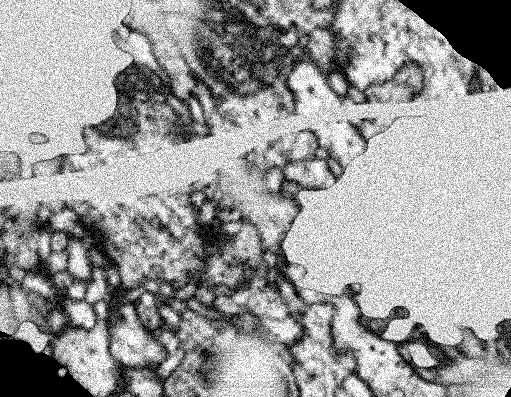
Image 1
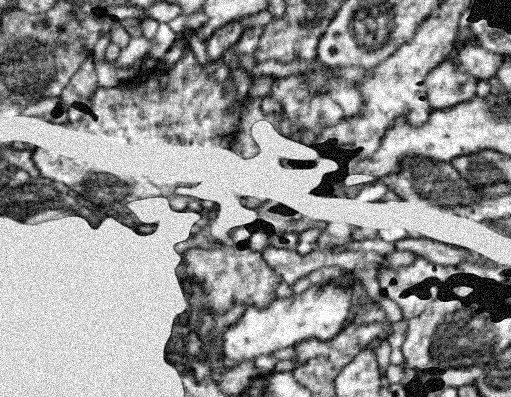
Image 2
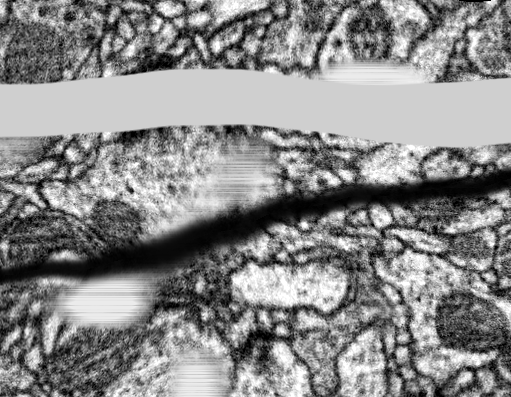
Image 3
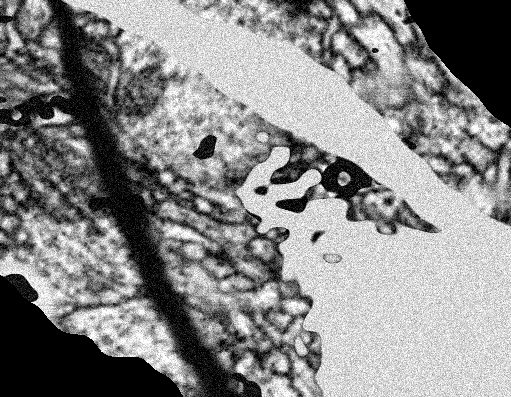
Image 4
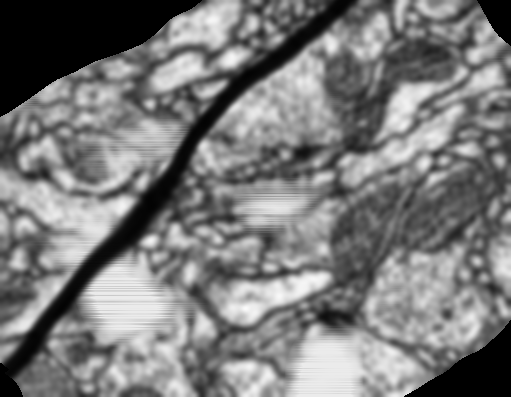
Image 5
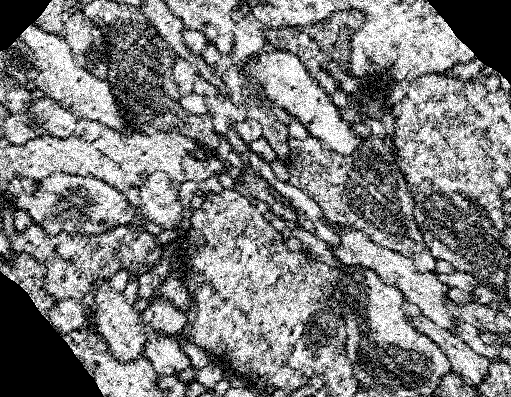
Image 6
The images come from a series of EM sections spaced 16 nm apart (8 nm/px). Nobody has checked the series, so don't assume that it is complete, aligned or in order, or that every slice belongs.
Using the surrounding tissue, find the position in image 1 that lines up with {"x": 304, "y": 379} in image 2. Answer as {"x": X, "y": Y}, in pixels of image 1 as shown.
{"x": 378, "y": 91}

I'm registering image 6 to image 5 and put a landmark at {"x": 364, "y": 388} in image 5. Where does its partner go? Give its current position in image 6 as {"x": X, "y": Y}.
{"x": 424, "y": 11}

